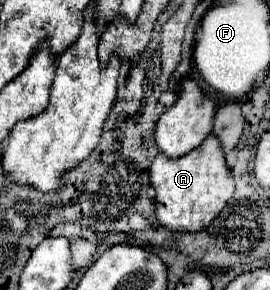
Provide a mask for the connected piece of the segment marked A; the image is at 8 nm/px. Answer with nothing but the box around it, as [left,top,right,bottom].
[150,135,234,233]

